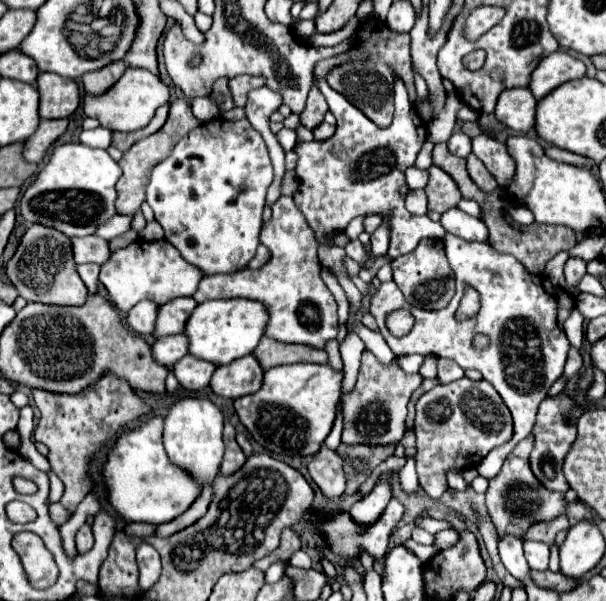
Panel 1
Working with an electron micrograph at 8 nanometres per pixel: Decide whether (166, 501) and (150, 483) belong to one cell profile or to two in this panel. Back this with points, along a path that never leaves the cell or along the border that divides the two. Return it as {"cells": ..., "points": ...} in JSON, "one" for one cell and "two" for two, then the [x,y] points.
{"cells":"one","points":[[159,495]]}

